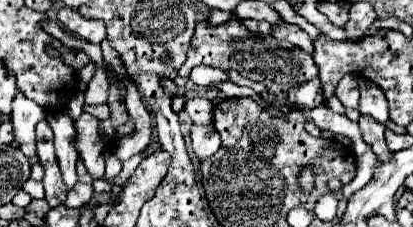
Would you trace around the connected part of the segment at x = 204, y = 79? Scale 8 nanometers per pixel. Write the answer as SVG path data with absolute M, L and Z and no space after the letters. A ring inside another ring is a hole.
M198 65L190 71L190 77L188 77L192 83L196 85L210 85L210 83L216 83L216 81L226 81L226 73L218 67L208 67L208 65Z

